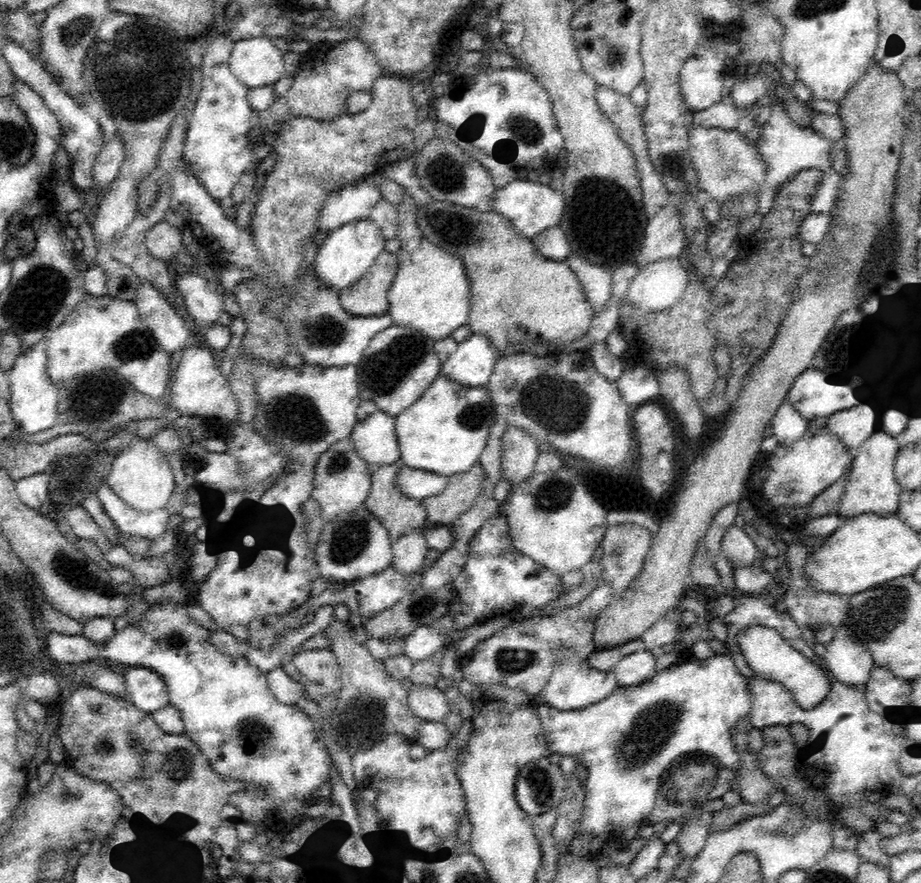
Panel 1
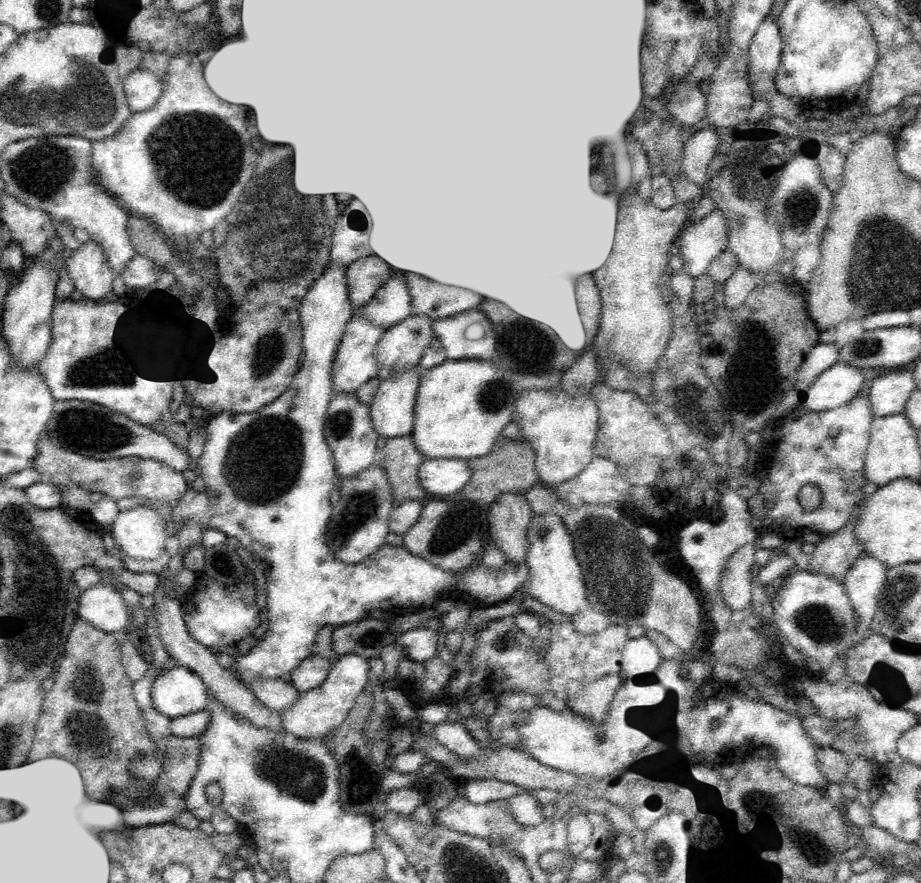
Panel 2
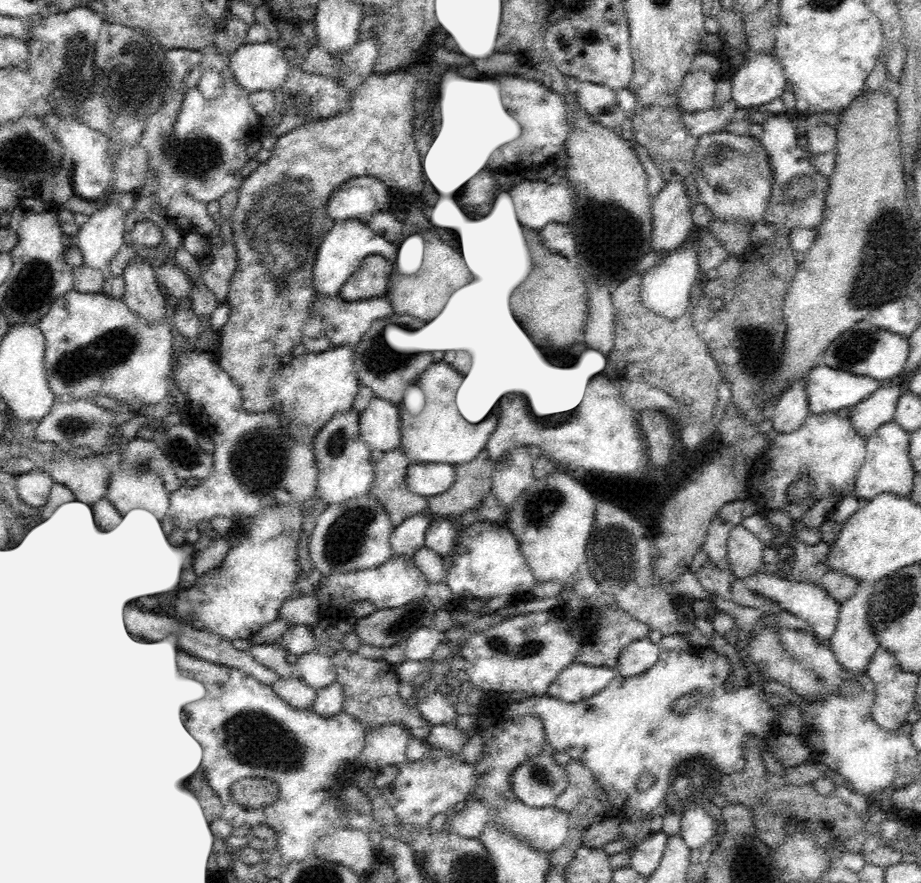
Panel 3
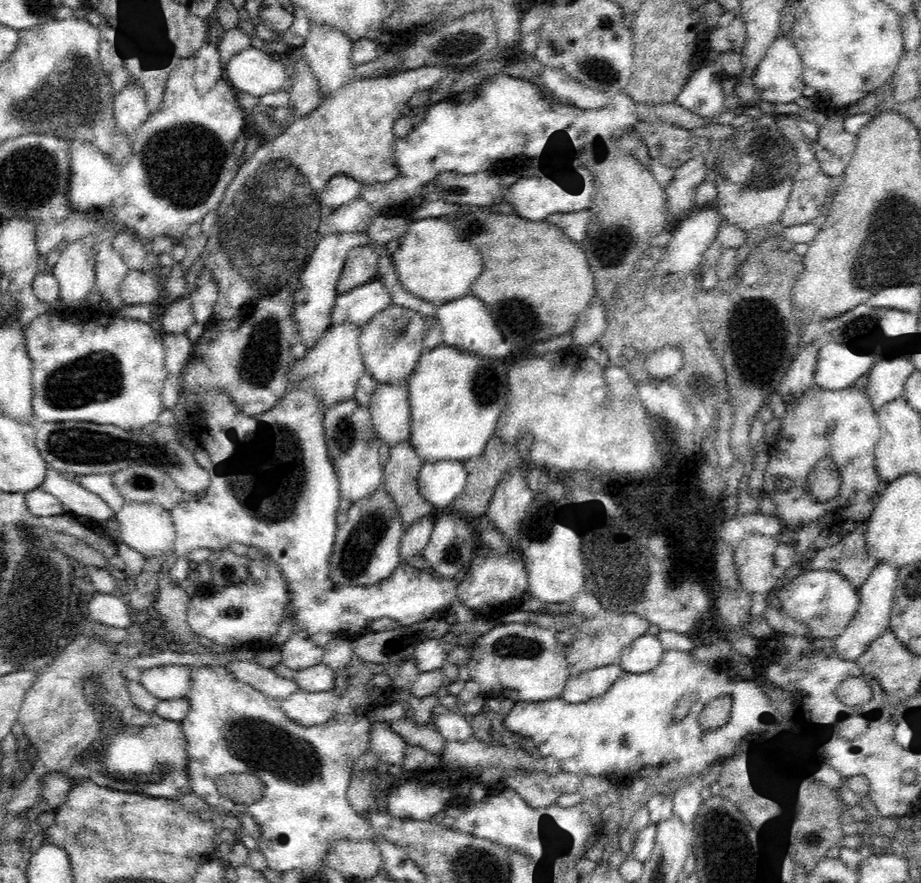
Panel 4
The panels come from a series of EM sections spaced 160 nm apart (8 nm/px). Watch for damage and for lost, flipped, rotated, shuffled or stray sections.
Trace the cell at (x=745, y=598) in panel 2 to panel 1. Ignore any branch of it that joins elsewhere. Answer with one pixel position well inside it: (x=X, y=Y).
(x=736, y=545)

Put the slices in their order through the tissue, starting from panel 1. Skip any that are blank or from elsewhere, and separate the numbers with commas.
1, 3, 4, 2

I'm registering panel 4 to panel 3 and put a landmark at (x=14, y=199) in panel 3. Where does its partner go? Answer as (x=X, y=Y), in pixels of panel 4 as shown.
(x=0, y=212)

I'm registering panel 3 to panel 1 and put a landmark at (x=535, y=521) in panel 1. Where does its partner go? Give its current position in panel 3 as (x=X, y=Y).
(x=532, y=514)

